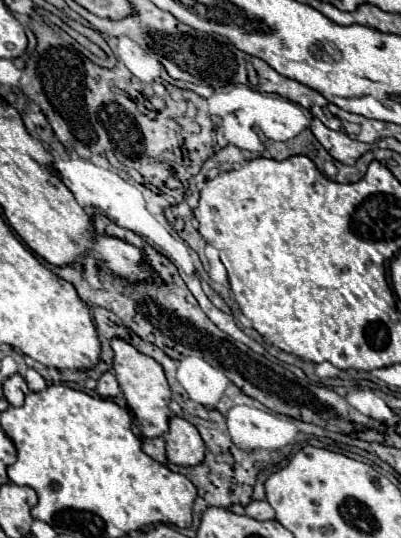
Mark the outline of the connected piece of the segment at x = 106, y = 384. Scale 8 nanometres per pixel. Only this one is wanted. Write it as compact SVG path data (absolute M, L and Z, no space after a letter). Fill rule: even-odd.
M105 372L97 382L97 394L103 398L115 398L119 392L121 390L119 390L119 384L117 384L113 372Z

